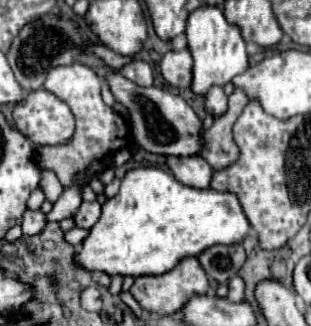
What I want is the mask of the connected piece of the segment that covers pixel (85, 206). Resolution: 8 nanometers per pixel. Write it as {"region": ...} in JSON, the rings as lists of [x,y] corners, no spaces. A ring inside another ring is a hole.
{"region":[[[82,201],[82,205],[78,207],[78,211],[74,213],[74,223],[76,227],[82,227],[82,229],[90,229],[100,217],[100,203],[98,201]]]}

